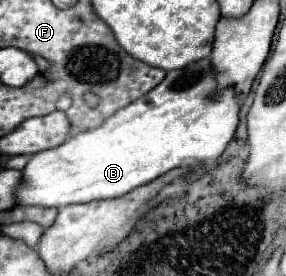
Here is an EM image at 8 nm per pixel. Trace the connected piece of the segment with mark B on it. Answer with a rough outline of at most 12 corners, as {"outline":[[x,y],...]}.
{"outline":[[207,59],[55,149],[19,205],[115,199],[215,163],[239,123]]}

